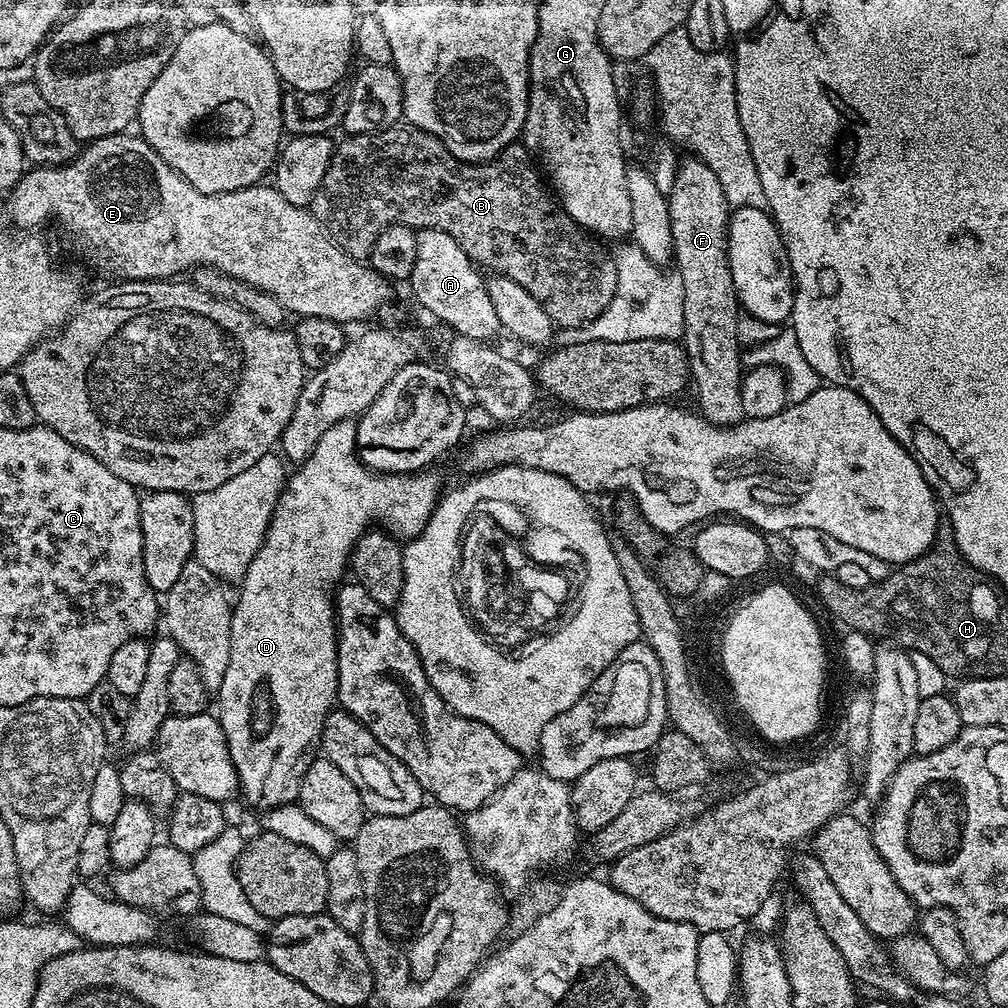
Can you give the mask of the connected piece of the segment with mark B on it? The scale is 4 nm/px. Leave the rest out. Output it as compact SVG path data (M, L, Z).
M401 122L393 127L384 128L371 136L348 136L344 138L341 144L339 141L335 145L332 161L326 170L326 178L322 178L322 186L314 194L310 211L315 216L316 221L319 222L320 227L335 239L336 245L349 258L361 262L367 261L371 257L372 247L380 232L392 224L404 224L415 230L421 228L437 228L438 230L442 230L446 234L450 234L450 238L454 238L454 242L458 242L458 246L462 246L462 250L466 250L466 254L472 259L473 264L484 270L489 268L487 270L489 273L510 278L518 286L522 286L522 290L529 292L540 303L542 310L546 310L546 314L552 319L552 323L557 329L582 328L585 324L591 324L594 318L598 318L598 314L602 314L602 310L606 310L606 306L610 306L610 302L614 298L614 290L618 286L616 262L613 253L611 251L608 253L603 248L605 245L597 237L589 234L569 218L568 213L557 203L553 193L546 187L538 168L538 173L536 173L535 167L537 168L537 165L523 143L517 142L506 146L493 160L485 160L479 164L470 164L467 160L459 160L454 154L450 154L450 150L437 136L431 136L429 132L421 128L415 128L413 124Z

